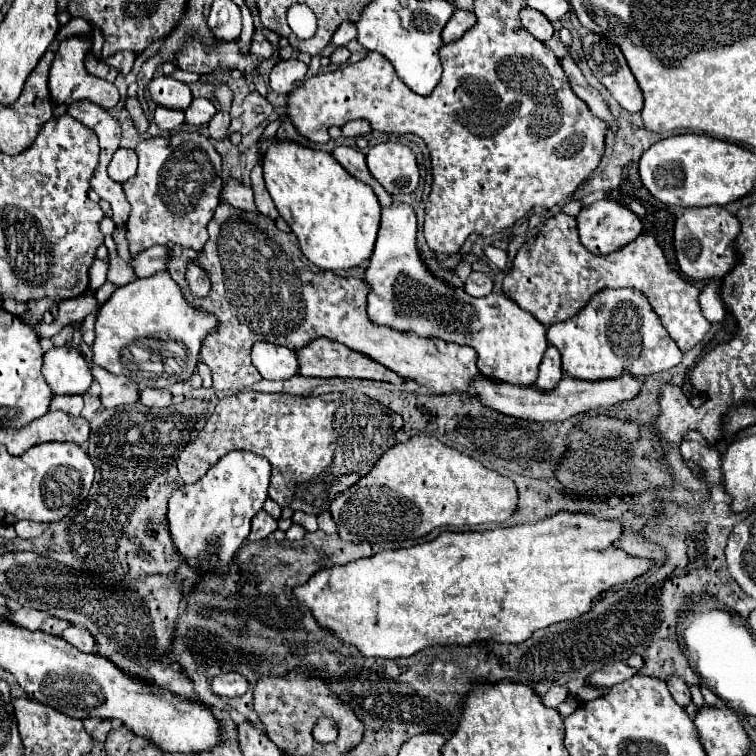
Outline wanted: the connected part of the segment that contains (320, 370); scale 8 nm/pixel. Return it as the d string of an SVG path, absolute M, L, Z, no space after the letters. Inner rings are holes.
M317 337L317 339L309 341L305 347L301 347L295 353L297 353L297 361L299 361L299 373L305 377L359 377L359 379L389 381L395 385L403 383L403 379L399 379L399 375L395 375L391 369L381 367L379 363L369 359L367 355L361 355L361 353L349 349L347 345L325 339L325 337Z

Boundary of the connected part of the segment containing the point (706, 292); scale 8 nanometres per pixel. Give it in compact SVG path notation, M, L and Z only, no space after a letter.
M711 283L707 285L703 291L701 291L701 297L699 297L699 303L701 303L701 311L705 315L707 321L715 323L715 321L723 321L725 317L725 307L719 299L719 283Z

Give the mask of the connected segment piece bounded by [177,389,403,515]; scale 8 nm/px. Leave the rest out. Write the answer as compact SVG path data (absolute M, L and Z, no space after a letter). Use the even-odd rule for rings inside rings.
M353 389L325 393L319 397L241 391L217 403L215 413L199 431L197 439L181 451L177 467L185 483L197 483L209 471L209 467L215 465L225 453L233 449L253 451L267 457L273 465L273 477L269 487L269 497L273 501L293 511L321 515L323 511L329 511L329 505L333 503L337 493L347 491L359 479L363 479L363 475L371 473L377 461L397 443L397 431L401 431L401 427L403 417L399 413Z

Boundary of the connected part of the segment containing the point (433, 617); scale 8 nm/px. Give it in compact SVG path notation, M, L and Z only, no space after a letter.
M557 513L545 521L529 523L529 525L515 525L515 527L501 527L491 531L473 531L473 533L451 533L443 531L437 539L421 545L413 545L409 549L395 549L395 551L383 551L371 557L361 557L357 561L351 561L347 565L335 565L323 571L317 571L305 585L297 585L293 589L293 597L299 605L307 607L315 621L335 639L349 643L361 651L365 657L381 657L381 659L397 659L397 657L411 657L417 651L423 651L427 647L435 645L471 645L475 641L499 641L499 643L523 643L531 637L535 629L543 629L551 623L559 623L565 619L571 619L575 615L581 615L583 611L589 611L591 601L599 591L605 591L607 587L613 587L617 583L631 581L639 575L643 575L651 563L645 559L629 557L625 551L613 547L617 537L621 535L621 525L615 521L597 521L583 513Z

